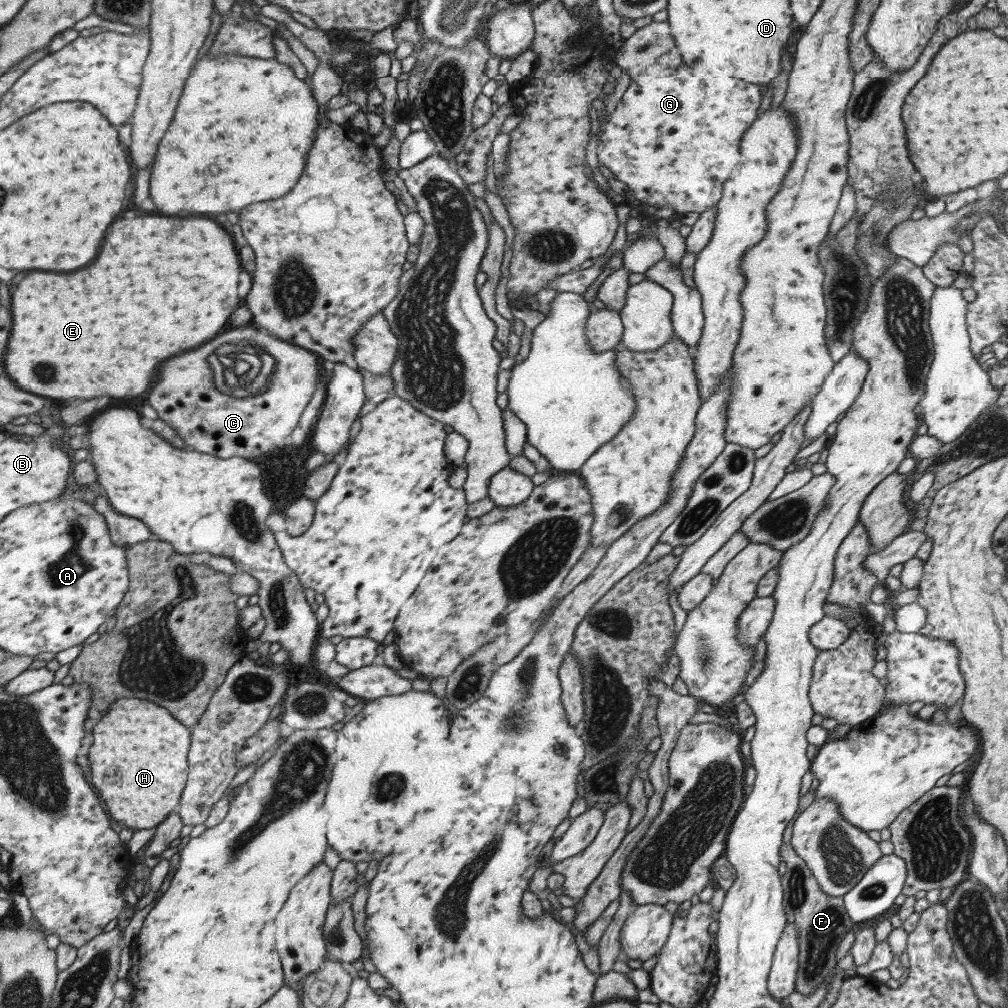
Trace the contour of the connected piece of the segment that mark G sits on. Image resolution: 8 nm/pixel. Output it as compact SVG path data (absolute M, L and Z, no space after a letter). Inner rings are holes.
M653 64L645 68L634 80L631 81L623 97L618 100L616 108L603 127L597 146L597 158L602 166L606 166L616 176L616 179L626 183L628 190L624 195L627 202L641 212L652 214L658 219L671 220L681 218L688 212L704 212L717 204L721 199L723 184L728 180L732 169L738 164L740 158L740 141L748 127L755 121L756 112L762 102L760 87L764 84L748 84L748 80L740 80L740 76L732 76L732 80L716 80L712 72L704 72L704 68L688 68L688 64L679 64L678 67L665 67L662 64Z

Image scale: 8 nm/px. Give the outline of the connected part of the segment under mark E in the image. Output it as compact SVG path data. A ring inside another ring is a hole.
M144 216L132 220L118 220L114 222L104 238L102 256L98 254L92 266L82 268L72 274L52 274L52 272L32 272L28 274L12 292L12 332L8 338L8 350L4 356L5 374L14 380L22 390L48 396L48 398L98 398L98 396L112 396L112 398L134 398L146 392L158 374L158 366L184 350L202 346L204 342L212 340L226 324L230 314L240 306L236 288L238 288L238 274L240 274L240 260L234 248L232 238L220 228L216 222L208 218L178 218L178 216Z

